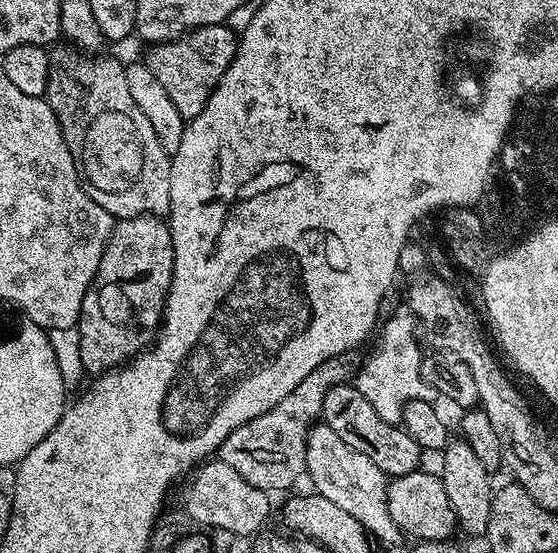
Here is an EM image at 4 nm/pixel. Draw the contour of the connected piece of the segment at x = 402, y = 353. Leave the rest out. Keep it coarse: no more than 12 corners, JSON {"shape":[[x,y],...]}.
{"shape":[[395,318],[355,388],[379,419],[402,424],[405,402],[433,401],[422,342]]}

